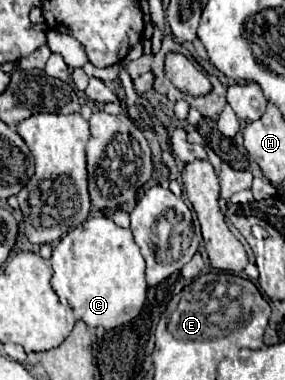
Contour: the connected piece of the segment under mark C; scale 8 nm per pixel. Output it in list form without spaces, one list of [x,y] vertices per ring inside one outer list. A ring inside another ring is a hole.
[[[97,216],[97,218],[87,218],[81,226],[73,228],[69,234],[65,234],[59,244],[53,248],[53,278],[51,278],[51,288],[59,298],[65,298],[75,316],[83,320],[89,328],[103,326],[105,330],[113,330],[121,324],[131,322],[143,308],[145,304],[145,294],[147,294],[147,282],[145,282],[145,260],[141,256],[139,246],[133,242],[131,230],[119,228],[111,218]]]

